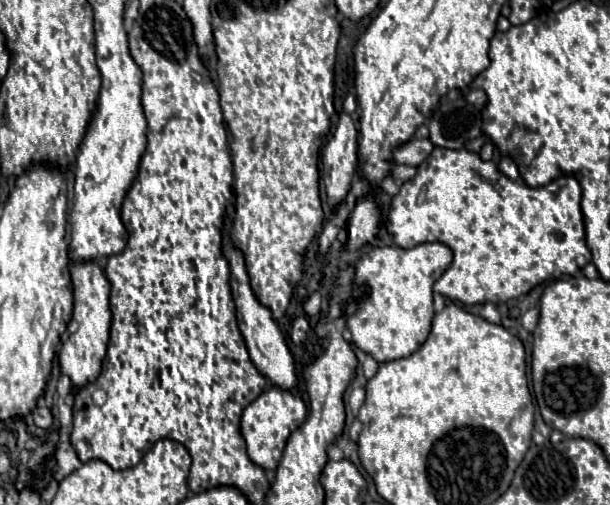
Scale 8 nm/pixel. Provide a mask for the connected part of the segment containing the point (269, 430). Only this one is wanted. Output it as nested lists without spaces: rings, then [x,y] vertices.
[[[271,387],[263,391],[253,403],[249,403],[243,411],[241,417],[241,435],[247,443],[247,453],[253,463],[257,463],[263,469],[277,469],[279,459],[283,455],[287,437],[303,423],[307,417],[307,407],[299,395],[293,391],[281,389],[281,387]]]

